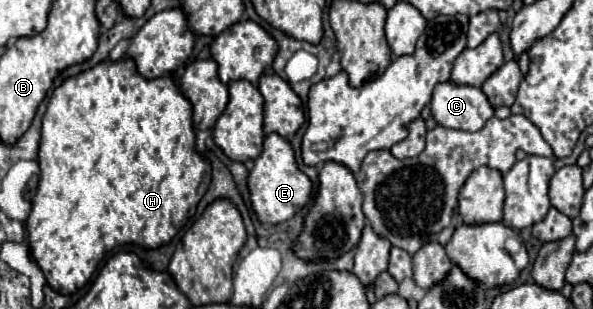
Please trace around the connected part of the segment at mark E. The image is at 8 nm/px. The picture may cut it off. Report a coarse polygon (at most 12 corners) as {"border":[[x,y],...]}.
{"border":[[265,137],[249,171],[259,223],[291,219],[309,201],[311,181],[291,145]]}

